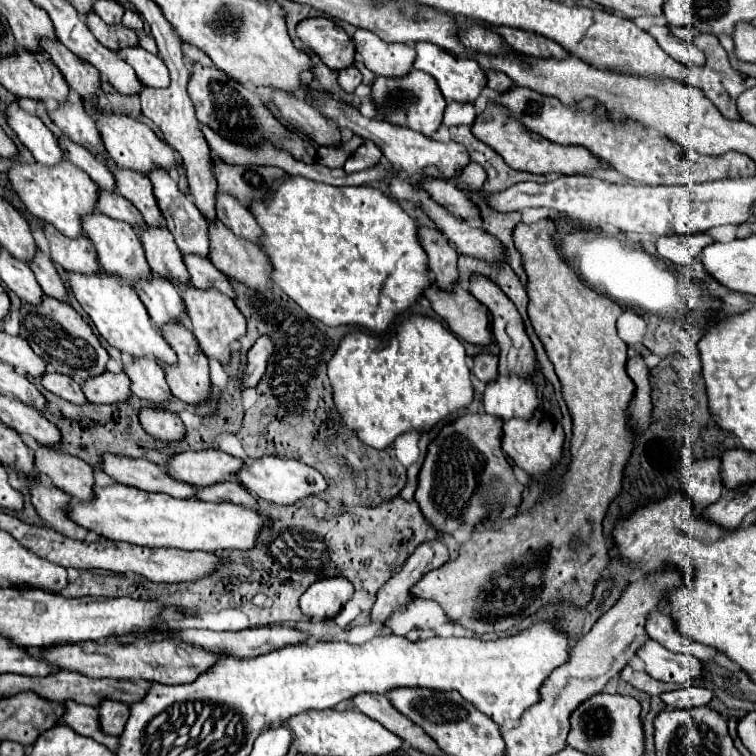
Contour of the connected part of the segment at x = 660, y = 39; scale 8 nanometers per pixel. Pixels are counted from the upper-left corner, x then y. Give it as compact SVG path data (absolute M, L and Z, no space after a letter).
M651 27L649 35L659 43L659 47L673 59L681 61L683 65L695 65L701 67L705 65L705 55L693 41L683 41L675 35L669 33L667 27Z

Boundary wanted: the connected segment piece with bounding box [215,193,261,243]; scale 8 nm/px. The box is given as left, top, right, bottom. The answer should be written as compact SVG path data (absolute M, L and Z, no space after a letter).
M217 193L215 199L217 199L215 203L217 219L223 221L239 237L257 243L261 229L255 223L255 217L249 213L249 209L243 203L239 203L235 197L231 197L229 193Z

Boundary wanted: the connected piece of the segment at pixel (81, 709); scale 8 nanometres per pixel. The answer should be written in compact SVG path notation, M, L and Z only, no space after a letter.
M67 701L65 703L65 715L61 717L61 721L65 725L69 725L73 731L77 731L79 735L91 737L111 751L117 751L117 747L119 747L119 737L103 733L101 725L99 725L99 711L95 707Z

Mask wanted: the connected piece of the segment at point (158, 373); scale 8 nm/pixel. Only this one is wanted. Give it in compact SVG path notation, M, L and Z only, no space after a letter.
M131 357L125 373L131 379L131 393L133 395L143 397L155 405L159 405L161 401L171 397L171 391L165 381L165 373L163 373L163 369L159 369L159 365L153 359Z

